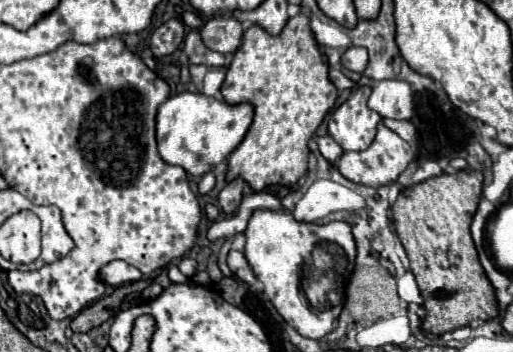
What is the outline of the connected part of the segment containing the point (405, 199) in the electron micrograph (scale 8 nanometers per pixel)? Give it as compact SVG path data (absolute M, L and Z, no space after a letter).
M457 171L453 175L441 173L437 177L431 177L423 183L411 185L403 189L397 197L397 201L391 205L393 211L393 225L395 231L405 247L405 253L411 263L411 273L417 279L421 297L423 297L423 307L425 307L425 317L421 319L421 329L427 335L443 335L449 333L457 327L465 327L475 319L487 321L497 315L497 301L493 287L479 263L469 225L471 219L477 211L477 203L481 199L481 189L483 189L483 175L481 171Z

